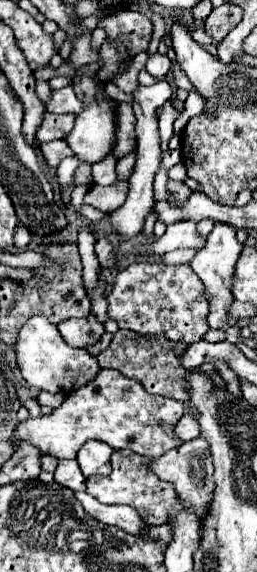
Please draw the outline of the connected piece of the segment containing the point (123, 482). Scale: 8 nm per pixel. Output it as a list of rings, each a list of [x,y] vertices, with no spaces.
[[[118,450],[112,454],[112,474],[108,476],[90,476],[86,480],[86,492],[92,494],[98,502],[104,504],[126,504],[140,512],[142,520],[148,524],[166,524],[170,520],[170,510],[176,500],[176,490],[170,482],[156,478],[146,466],[146,458],[138,456],[132,450]]]

